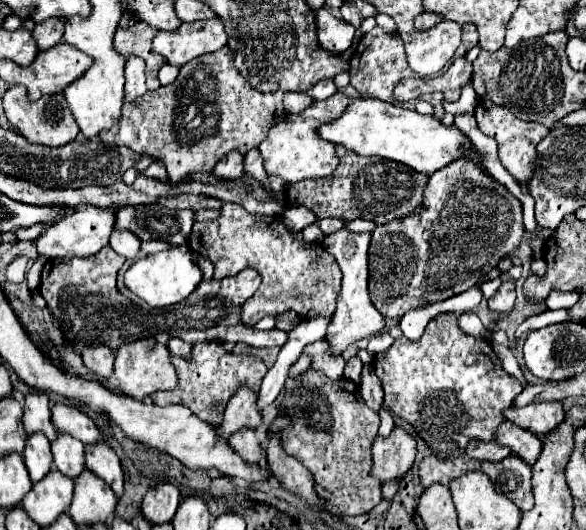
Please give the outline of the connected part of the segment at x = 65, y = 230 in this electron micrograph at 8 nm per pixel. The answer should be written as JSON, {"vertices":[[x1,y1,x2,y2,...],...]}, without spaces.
{"vertices":[[78,207,74,215,66,215,66,219,60,219,54,223,54,227,48,227,44,235,38,237,36,249,38,257,44,259,62,259,62,257,90,257,96,255,102,247,108,245,110,233,114,231,114,207]]}

